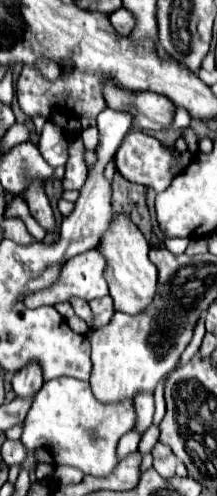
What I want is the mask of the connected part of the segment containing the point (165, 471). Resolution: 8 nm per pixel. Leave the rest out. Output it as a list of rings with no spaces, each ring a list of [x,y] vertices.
[[[171,455],[171,457],[167,457],[167,459],[155,459],[155,461],[153,461],[153,467],[155,467],[155,471],[157,471],[163,479],[173,479],[173,477],[175,477],[175,463],[177,463],[177,459]]]

